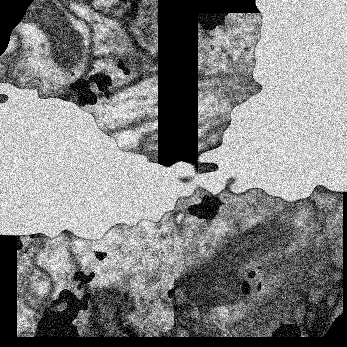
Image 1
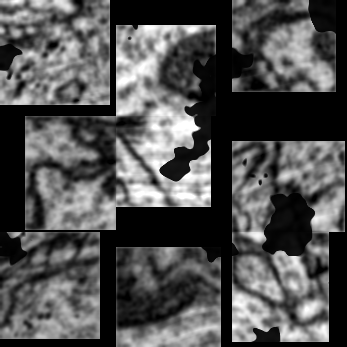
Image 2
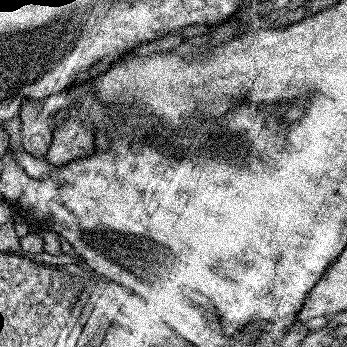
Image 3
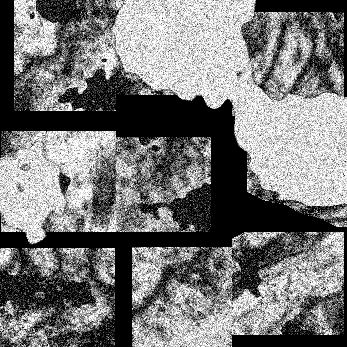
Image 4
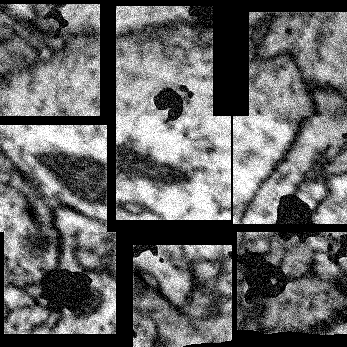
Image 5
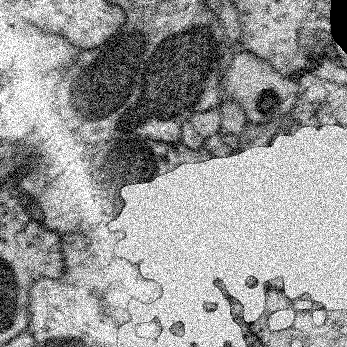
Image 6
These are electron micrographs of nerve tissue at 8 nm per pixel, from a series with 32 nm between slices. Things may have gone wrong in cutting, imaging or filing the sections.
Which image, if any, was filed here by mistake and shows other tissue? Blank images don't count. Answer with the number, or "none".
6

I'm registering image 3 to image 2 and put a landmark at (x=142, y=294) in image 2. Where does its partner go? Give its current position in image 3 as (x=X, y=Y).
(x=192, y=134)

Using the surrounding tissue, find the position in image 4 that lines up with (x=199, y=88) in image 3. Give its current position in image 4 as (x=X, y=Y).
(x=326, y=268)

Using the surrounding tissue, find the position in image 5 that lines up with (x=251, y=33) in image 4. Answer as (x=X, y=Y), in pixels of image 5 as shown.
(x=85, y=189)

